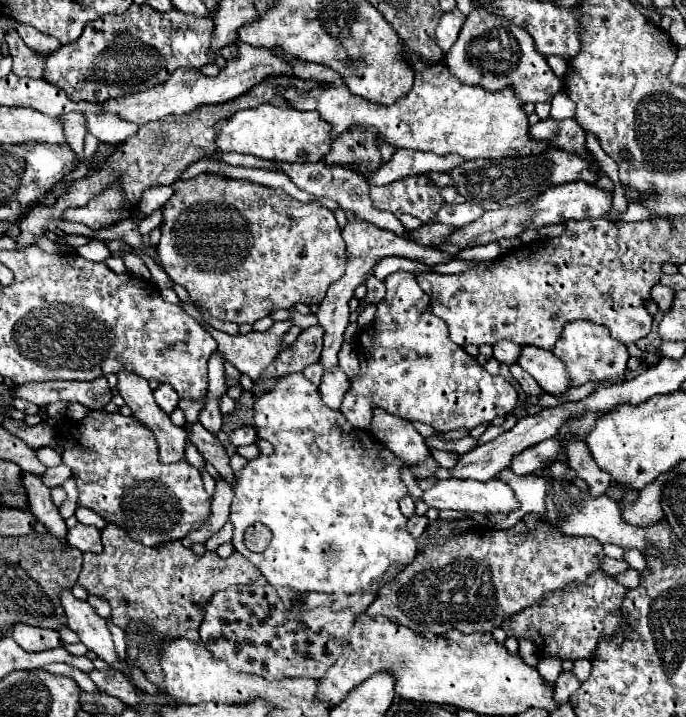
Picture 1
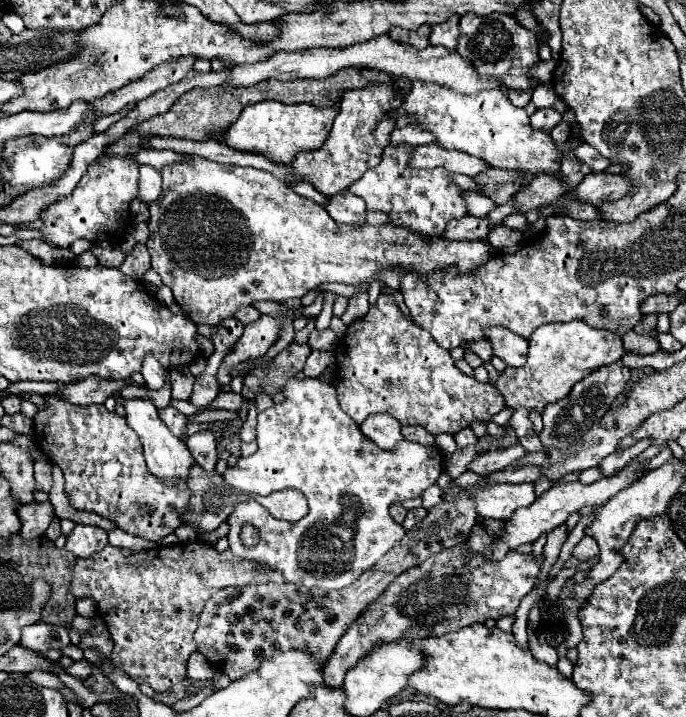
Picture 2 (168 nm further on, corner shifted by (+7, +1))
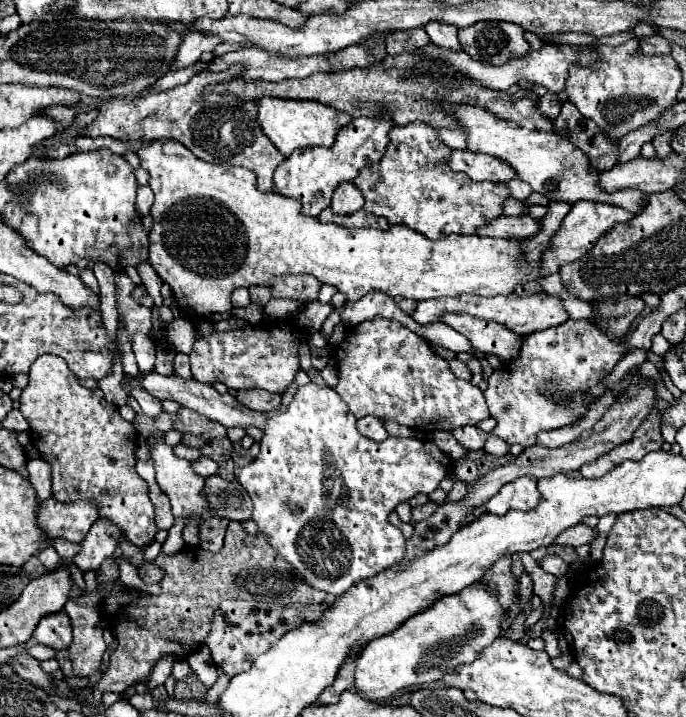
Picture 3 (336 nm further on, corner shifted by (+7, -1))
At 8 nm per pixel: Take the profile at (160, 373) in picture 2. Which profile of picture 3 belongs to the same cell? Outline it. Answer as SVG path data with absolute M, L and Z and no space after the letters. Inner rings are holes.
M134 334L132 348L134 348L140 372L152 372L154 370L154 360L156 360L154 342L150 338L146 338L146 334Z

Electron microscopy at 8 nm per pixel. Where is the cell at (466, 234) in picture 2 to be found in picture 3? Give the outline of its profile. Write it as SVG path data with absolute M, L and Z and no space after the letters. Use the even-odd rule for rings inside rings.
M530 214L524 216L502 216L482 228L478 228L478 236L494 236L494 238L532 238L540 232L540 220L534 220Z

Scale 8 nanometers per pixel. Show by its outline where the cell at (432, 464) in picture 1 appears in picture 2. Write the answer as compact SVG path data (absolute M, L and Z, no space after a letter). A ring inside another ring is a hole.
M290 378L288 384L282 386L282 396L284 396L284 402L274 404L274 406L270 406L270 408L258 412L258 426L256 426L256 430L258 430L258 438L256 438L256 442L258 442L258 452L252 454L252 456L248 456L248 458L238 458L236 466L230 466L230 468L224 472L224 482L226 482L228 486L232 486L232 488L236 488L236 490L240 490L242 494L248 496L248 500L238 502L238 504L234 506L234 512L232 512L232 514L228 516L228 520L226 520L228 526L230 526L230 532L228 532L230 550L232 550L236 556L240 556L240 558L256 560L256 562L260 562L260 564L266 564L266 566L272 568L272 570L278 570L278 572L284 576L286 582L302 584L302 586L308 586L308 588L340 590L340 588L350 586L356 578L360 578L362 572L366 572L368 568L372 568L372 566L376 564L376 560L380 560L396 542L402 540L402 536L404 536L406 532L404 532L404 528L402 528L400 524L396 524L396 522L392 520L388 508L390 508L390 504L394 504L394 502L398 502L398 500L402 502L402 500L406 500L406 498L416 498L416 496L420 496L428 486L432 486L432 484L436 482L436 478L440 476L440 472L442 472L443 456L440 454L440 450L434 448L434 446L432 446L432 448L426 448L426 446L420 446L420 444L414 444L414 442L402 442L402 444L400 444L396 450L392 450L392 452L386 452L386 450L378 448L372 440L368 440L368 438L360 432L360 426L340 408L340 404L338 404L338 400L336 400L336 390L334 390L334 386L324 384L324 382L320 382L318 378L302 378L302 380L300 380L300 378ZM286 488L296 488L296 490L300 490L300 492L306 496L306 500L308 500L310 510L308 510L308 514L306 514L302 520L298 520L298 522L276 520L264 506L260 506L260 504L252 498L254 494L258 494L258 496L268 496L268 494L272 494L272 492L276 492L276 490L286 490ZM246 522L248 522L248 524L254 524L254 526L260 530L260 542L258 542L254 548L244 548L242 542L240 542L240 528L242 528L242 524L246 524Z

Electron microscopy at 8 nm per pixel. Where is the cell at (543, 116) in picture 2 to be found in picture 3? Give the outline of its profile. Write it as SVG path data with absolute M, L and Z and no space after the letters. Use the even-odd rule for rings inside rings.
M544 94L542 98L540 98L540 112L546 116L546 118L550 118L550 120L554 120L558 114L560 114L560 108L562 108L562 102L558 100L558 94Z

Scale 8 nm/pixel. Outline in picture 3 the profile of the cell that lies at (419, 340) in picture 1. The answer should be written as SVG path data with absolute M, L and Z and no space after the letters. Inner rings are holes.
M374 318L350 328L342 346L336 348L334 358L340 378L334 390L356 418L370 414L416 430L450 432L458 426L474 426L490 416L480 388L456 378L448 362L434 354L424 338L410 332L400 322Z

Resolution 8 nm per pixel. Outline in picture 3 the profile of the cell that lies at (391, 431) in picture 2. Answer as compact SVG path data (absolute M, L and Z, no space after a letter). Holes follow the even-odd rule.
M366 416L366 418L358 420L356 422L356 428L358 428L360 434L364 434L364 436L376 440L376 442L382 442L382 440L388 438L388 432L386 432L382 420L376 418L376 416Z

